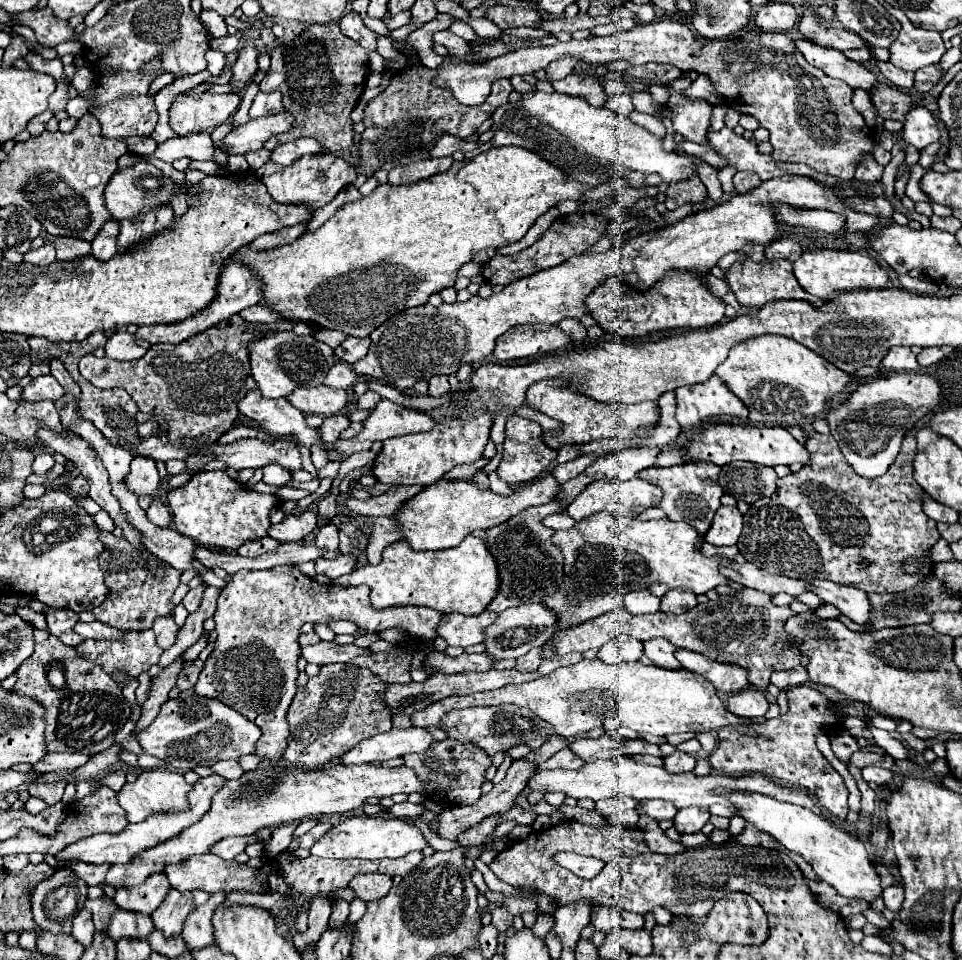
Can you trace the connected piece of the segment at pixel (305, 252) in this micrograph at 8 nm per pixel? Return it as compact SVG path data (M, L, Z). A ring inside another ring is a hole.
M489 148L471 160L453 162L447 172L413 186L377 186L367 198L343 204L321 228L299 236L291 246L271 252L251 252L245 246L239 254L247 266L257 270L263 282L263 302L285 320L297 318L365 338L403 308L427 304L431 294L453 286L459 268L477 252L519 242L549 208L561 200L583 200L587 192L589 186L571 180L563 170L525 148Z

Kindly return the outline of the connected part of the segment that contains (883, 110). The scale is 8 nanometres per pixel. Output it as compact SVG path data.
M879 84L879 88L875 88L875 92L869 92L869 96L875 106L875 112L881 118L893 118L893 120L903 122L905 112L913 106L913 100L907 92L893 88L889 84Z

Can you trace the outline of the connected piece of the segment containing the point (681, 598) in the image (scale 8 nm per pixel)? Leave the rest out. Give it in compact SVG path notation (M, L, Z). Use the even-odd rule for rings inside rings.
M669 590L663 598L661 598L661 610L663 612L671 612L671 614L683 614L691 608L695 608L697 604L697 596L687 592L687 590Z

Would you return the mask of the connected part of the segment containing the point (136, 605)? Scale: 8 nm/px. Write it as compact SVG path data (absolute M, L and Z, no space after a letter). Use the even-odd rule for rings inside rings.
M101 532L101 540L107 546L107 552L101 558L101 568L105 572L105 584L109 586L111 594L101 606L93 609L95 618L113 628L147 630L151 628L153 618L171 614L175 608L171 604L171 596L179 586L181 572L169 564L163 564L153 554L137 552L127 540L115 538L111 532Z

